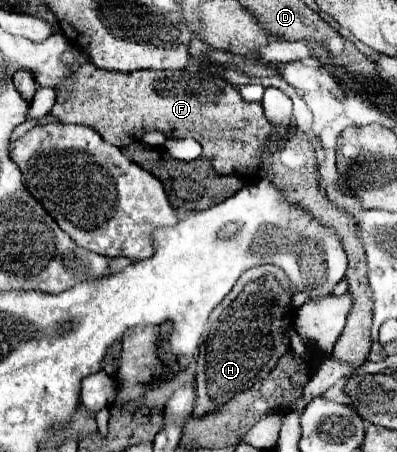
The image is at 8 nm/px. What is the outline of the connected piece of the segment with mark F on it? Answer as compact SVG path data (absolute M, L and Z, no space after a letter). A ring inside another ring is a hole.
M90 62L72 72L70 80L56 90L56 104L50 114L58 122L84 124L96 130L106 142L122 148L136 140L142 140L146 132L160 130L166 138L194 138L202 146L202 156L218 170L220 176L238 176L246 184L254 184L262 178L272 180L278 186L286 202L310 212L322 226L330 228L344 246L348 256L348 292L352 294L352 308L346 318L346 328L334 346L334 356L354 366L362 366L370 352L370 324L372 324L372 298L366 278L364 248L358 238L354 220L336 210L320 192L316 178L314 150L306 136L286 126L268 124L262 104L244 102L240 92L218 76L204 70L140 70L140 72L112 72L100 70ZM280 142L280 150L278 150Z

